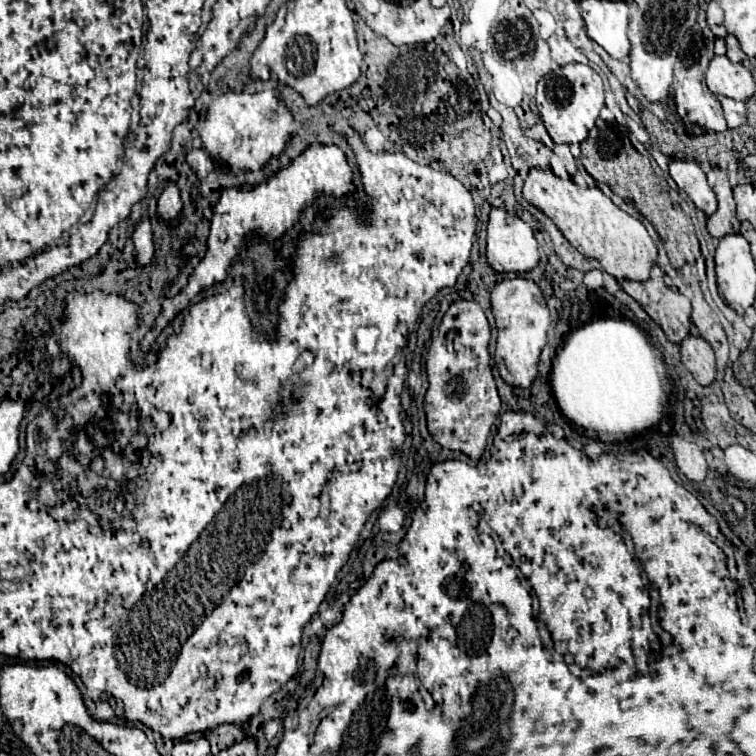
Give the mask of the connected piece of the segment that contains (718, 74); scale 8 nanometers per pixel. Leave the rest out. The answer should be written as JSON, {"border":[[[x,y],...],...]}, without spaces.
{"border":[[[726,55],[710,61],[706,83],[716,97],[748,101],[754,95],[754,79],[750,71],[742,63],[730,63]]]}

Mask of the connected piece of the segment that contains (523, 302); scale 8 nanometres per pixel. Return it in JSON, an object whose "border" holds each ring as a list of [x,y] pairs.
{"border":[[[524,277],[504,279],[492,289],[492,313],[498,329],[496,363],[502,379],[514,387],[530,387],[538,375],[540,351],[546,345],[550,311],[540,287]]]}

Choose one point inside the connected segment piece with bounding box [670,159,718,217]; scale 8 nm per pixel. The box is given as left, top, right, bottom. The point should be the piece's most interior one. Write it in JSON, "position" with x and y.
{"position":[689,177]}

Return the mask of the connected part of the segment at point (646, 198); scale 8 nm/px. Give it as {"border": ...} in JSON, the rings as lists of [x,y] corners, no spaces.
{"border":[[[602,119],[596,121],[596,127],[590,131],[588,139],[580,143],[582,155],[580,161],[584,169],[596,179],[606,183],[618,197],[624,197],[624,201],[632,201],[634,207],[654,225],[658,235],[662,237],[662,243],[666,247],[668,259],[674,269],[682,269],[686,263],[694,263],[694,225],[690,223],[690,217],[686,217],[680,211],[674,211],[670,195],[660,185],[660,179],[654,175],[650,159],[640,155],[634,145],[630,143],[628,131],[618,125],[606,123]]]}

